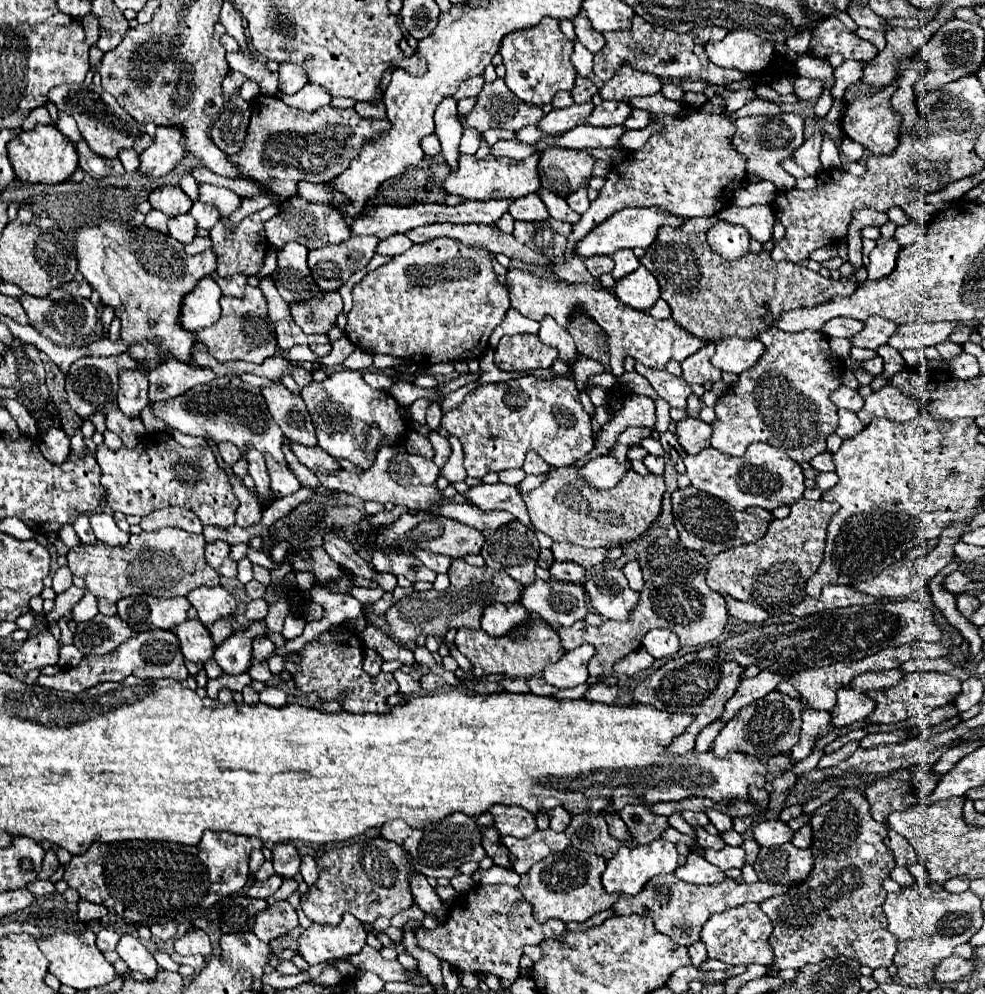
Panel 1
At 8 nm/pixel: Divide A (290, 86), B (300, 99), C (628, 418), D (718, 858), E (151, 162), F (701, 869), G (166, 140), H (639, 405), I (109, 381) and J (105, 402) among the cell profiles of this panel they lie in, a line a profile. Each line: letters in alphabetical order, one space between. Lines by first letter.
A
B
C H
D
E G
F
I J

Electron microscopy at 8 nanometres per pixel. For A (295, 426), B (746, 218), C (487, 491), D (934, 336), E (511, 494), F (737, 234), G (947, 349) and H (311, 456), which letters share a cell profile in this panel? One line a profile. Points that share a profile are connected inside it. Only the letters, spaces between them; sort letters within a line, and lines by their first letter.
A
B
C E
D
F
G
H

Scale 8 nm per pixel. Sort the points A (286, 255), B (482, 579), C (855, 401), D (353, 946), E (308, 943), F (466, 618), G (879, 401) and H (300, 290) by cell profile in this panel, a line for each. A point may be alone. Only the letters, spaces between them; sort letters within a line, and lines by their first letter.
A H
B F
C
D E
G

